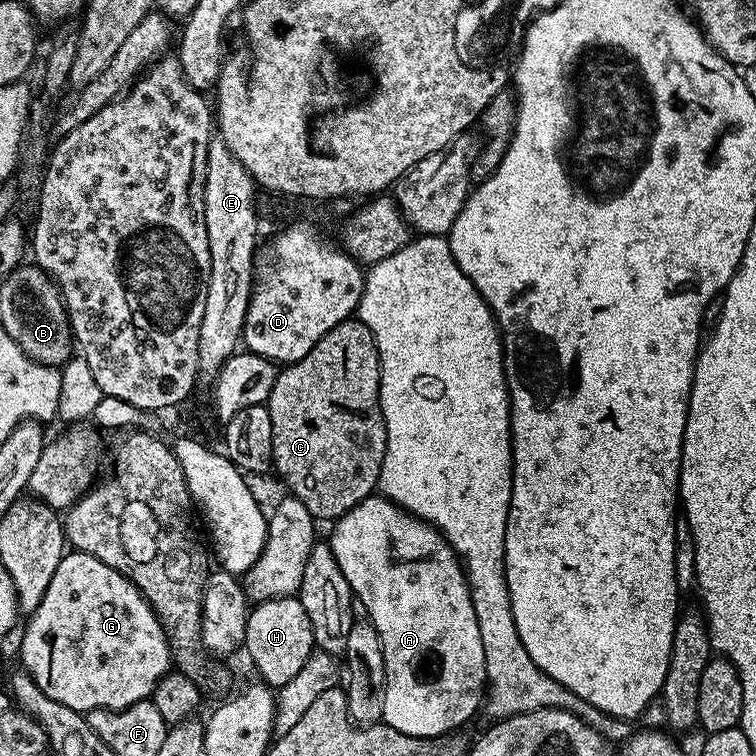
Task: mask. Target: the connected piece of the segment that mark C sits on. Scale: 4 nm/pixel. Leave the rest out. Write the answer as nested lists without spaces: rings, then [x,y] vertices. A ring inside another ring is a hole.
[[[343,320],[310,354],[281,367],[266,403],[272,427],[272,468],[284,479],[285,489],[297,496],[317,521],[335,522],[377,491],[388,439],[380,405],[380,355],[374,334],[362,321]]]

